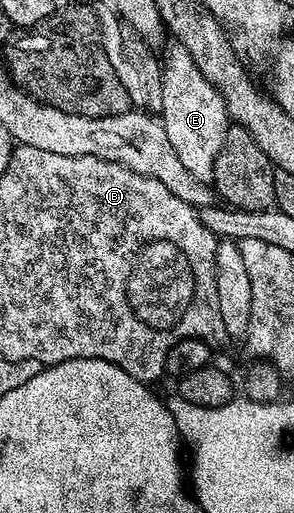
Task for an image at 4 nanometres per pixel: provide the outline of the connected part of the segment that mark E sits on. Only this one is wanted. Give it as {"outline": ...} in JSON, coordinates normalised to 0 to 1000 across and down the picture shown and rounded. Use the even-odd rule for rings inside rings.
{"outline":[[[585,82],[582,94],[554,107],[554,150],[548,150],[548,197],[554,214],[548,238],[561,251],[561,267],[575,267],[575,283],[602,296],[602,308],[670,353],[718,357],[731,347],[731,316],[738,298],[752,298],[752,275],[765,275],[765,259],[779,246],[765,197],[752,181],[656,127],[656,111],[612,84]]]}

